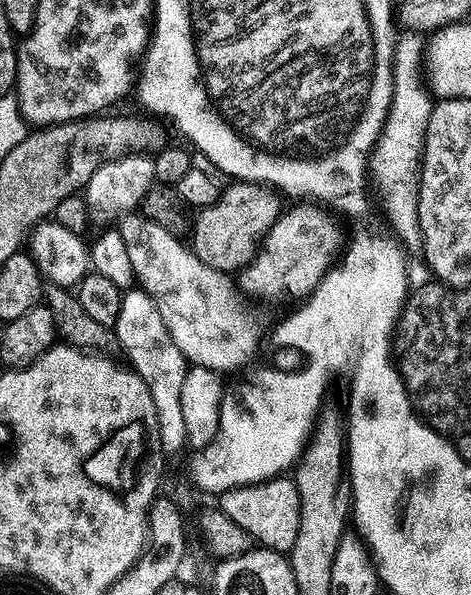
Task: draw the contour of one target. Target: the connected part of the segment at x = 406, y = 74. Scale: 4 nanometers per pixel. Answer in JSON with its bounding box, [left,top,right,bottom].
[371,32,434,257]

